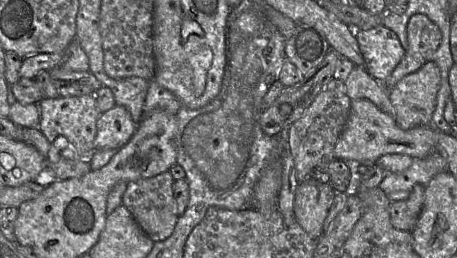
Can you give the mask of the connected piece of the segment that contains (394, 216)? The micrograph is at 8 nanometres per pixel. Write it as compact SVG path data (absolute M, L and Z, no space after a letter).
M415 184L406 200L392 202L389 207L392 225L398 230L412 232L422 211L424 198L425 186Z

